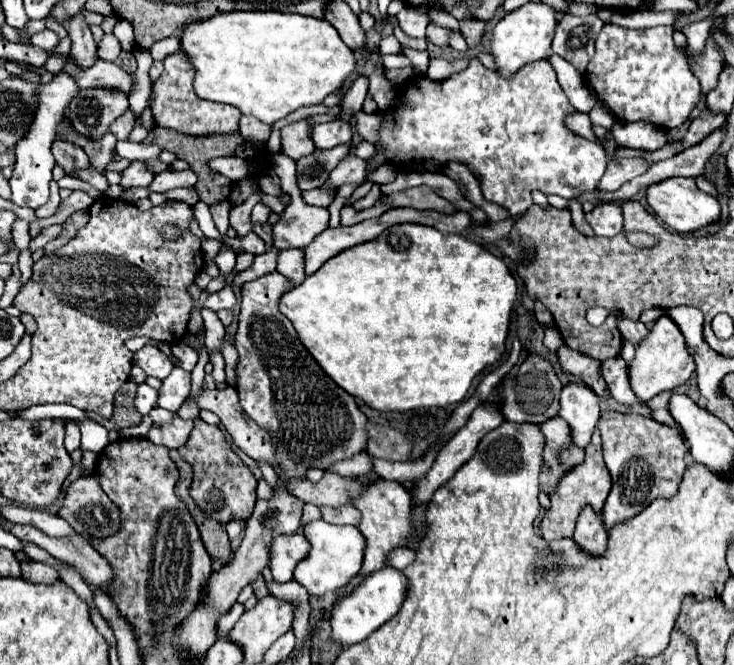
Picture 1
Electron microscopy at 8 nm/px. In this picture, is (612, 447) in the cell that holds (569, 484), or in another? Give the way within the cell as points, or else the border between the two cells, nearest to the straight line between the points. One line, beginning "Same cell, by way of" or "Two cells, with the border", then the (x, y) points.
Two cells, with the border (597, 427), (599, 432), (601, 432), (601, 440), (603, 440), (603, 458), (612, 478), (612, 486), (602, 513)

